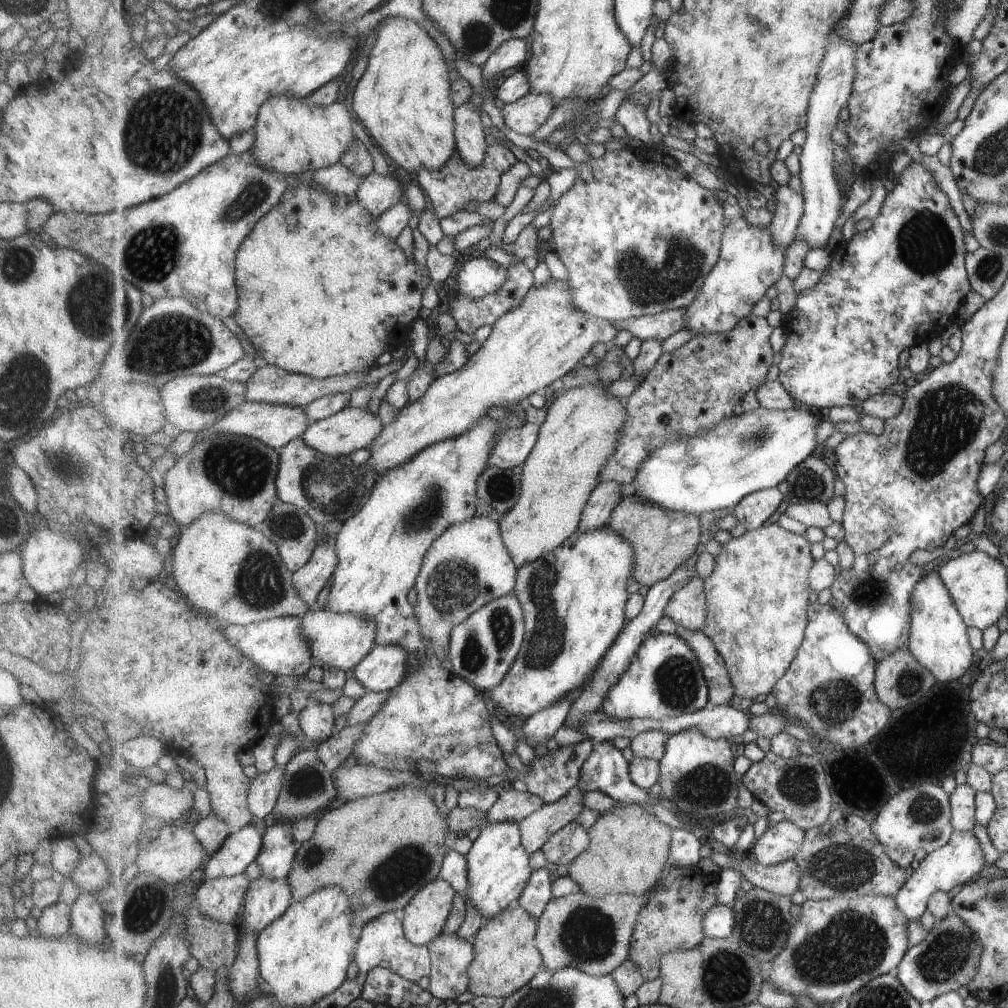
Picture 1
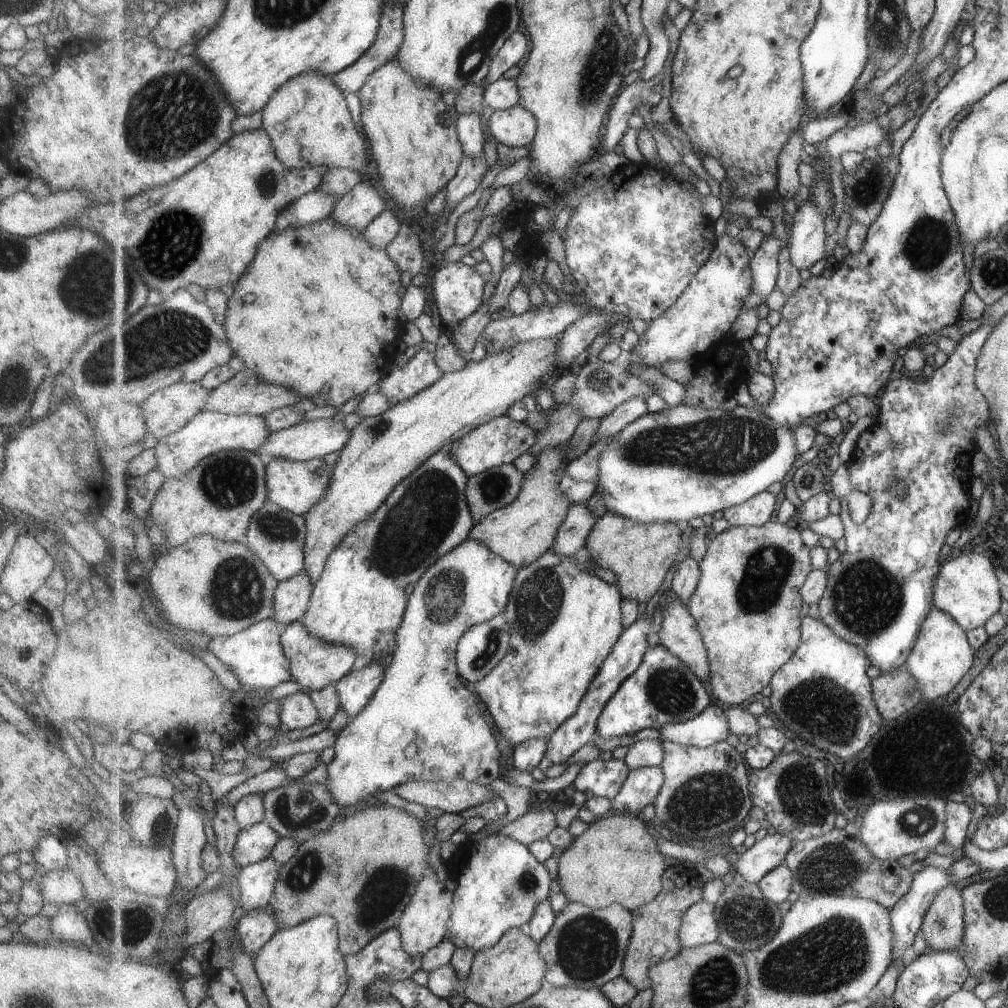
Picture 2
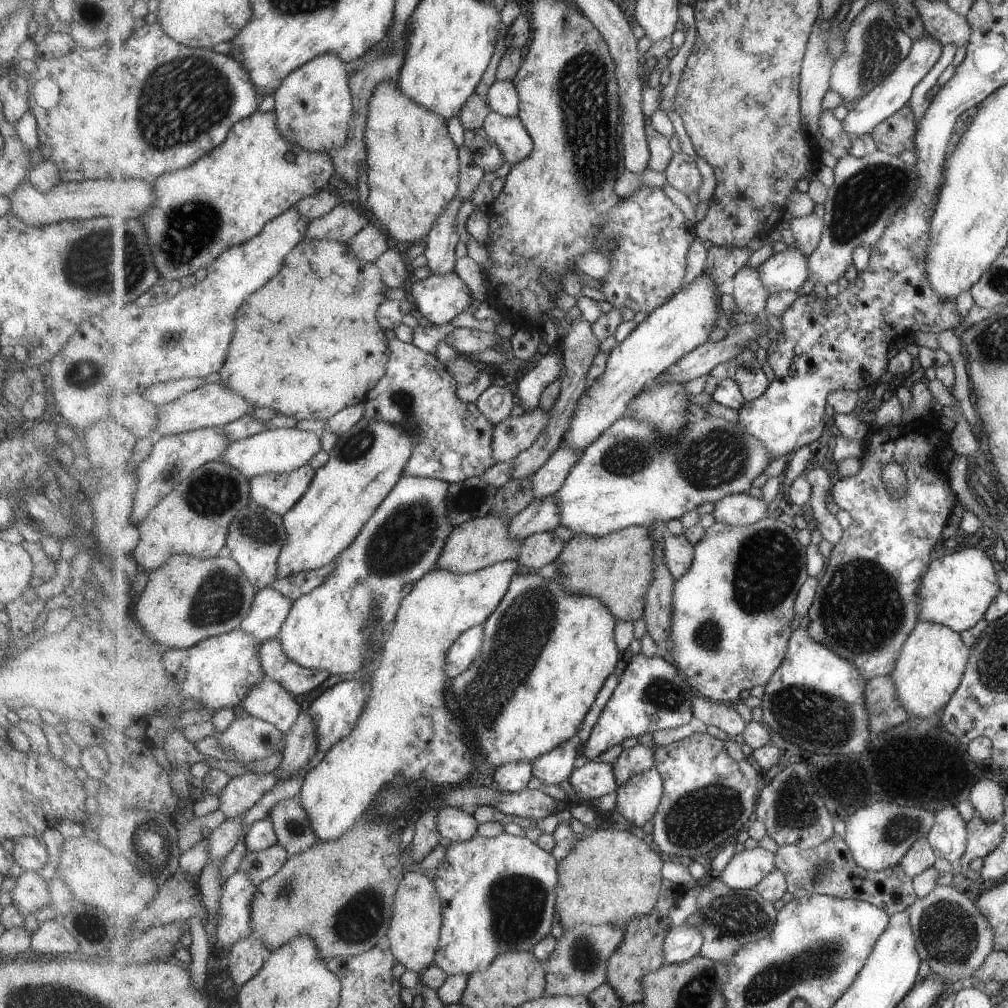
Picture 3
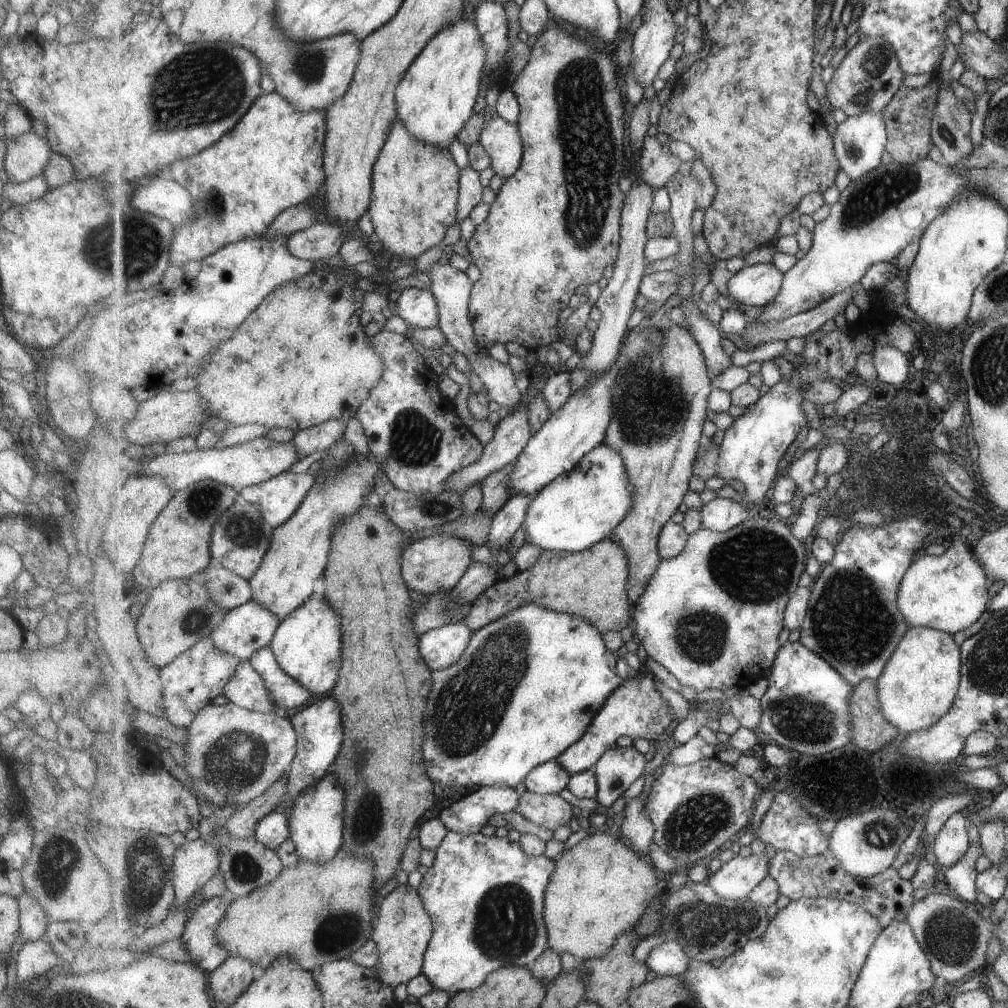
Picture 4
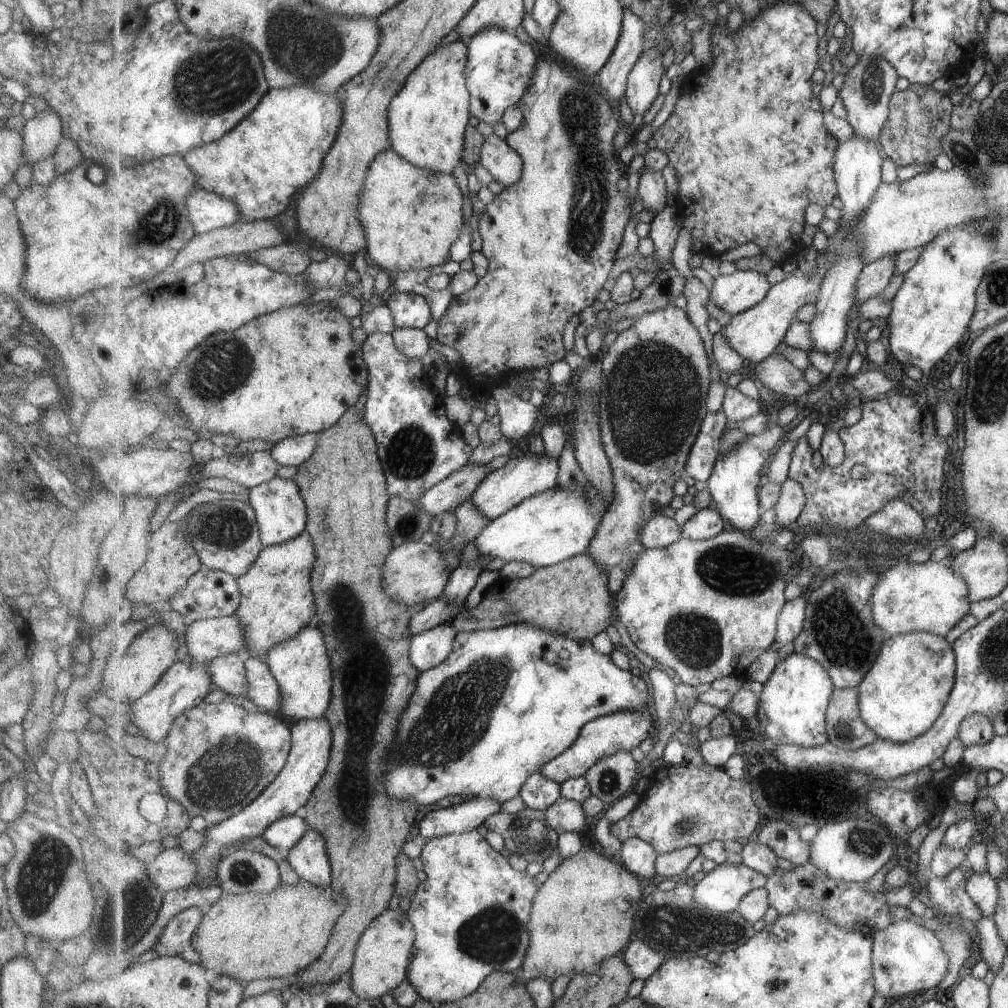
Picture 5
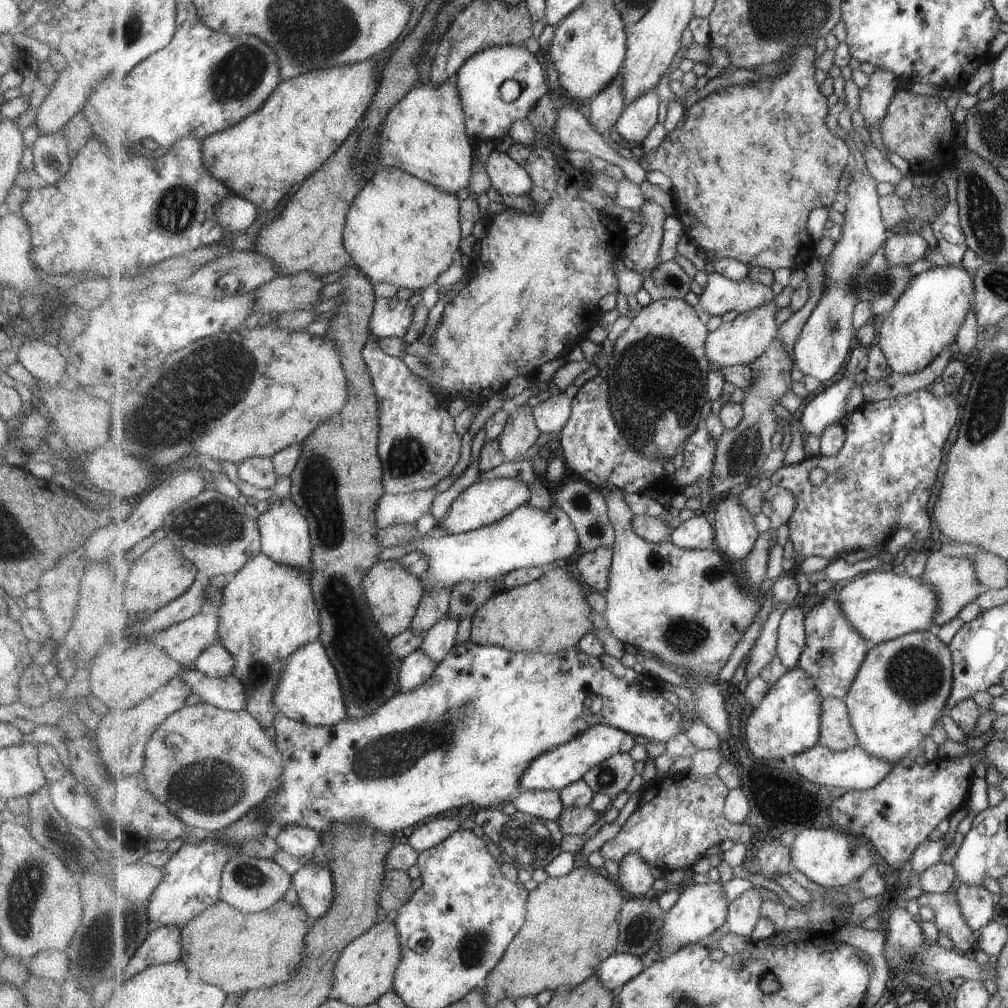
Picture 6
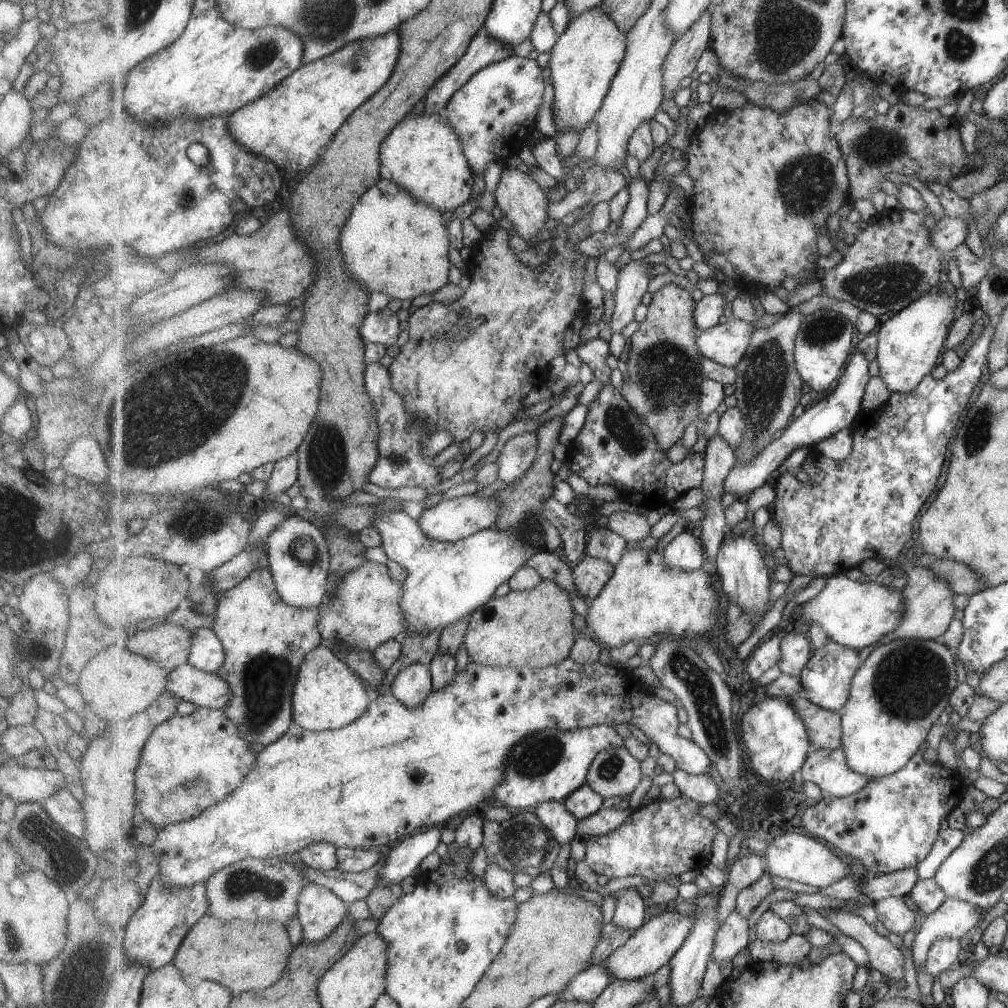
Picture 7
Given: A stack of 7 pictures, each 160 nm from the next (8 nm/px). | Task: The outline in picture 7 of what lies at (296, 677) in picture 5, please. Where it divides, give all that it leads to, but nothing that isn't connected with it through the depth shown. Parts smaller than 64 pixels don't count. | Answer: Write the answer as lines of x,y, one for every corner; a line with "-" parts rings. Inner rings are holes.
325,642
307,653
301,665
298,681
292,696
294,723
310,731
343,728
366,713
375,695
352,668
338,657

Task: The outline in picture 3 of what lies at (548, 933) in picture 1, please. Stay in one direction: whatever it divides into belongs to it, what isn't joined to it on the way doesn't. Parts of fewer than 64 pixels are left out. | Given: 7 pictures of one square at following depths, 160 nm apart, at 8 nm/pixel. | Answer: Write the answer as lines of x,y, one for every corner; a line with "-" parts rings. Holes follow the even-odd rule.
577,924
573,928
563,928
563,935
557,942
557,950
553,952
546,966
546,995
559,996
587,996
598,990
607,981
609,960
615,950
625,940
625,928
619,926
591,926
591,924

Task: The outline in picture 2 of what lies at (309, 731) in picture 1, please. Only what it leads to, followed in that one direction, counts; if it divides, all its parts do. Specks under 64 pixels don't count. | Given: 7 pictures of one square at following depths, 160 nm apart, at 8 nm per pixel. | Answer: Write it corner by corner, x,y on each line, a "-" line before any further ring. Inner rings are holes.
295,692
281,700
280,725
286,731
310,728
319,721
319,710
310,696

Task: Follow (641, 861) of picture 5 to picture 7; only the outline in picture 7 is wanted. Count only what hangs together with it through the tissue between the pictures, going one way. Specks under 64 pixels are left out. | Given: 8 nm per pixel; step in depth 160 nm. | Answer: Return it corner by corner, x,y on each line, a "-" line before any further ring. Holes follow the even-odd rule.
628,887
619,891
613,920
622,927
637,930
649,919
648,906
637,887

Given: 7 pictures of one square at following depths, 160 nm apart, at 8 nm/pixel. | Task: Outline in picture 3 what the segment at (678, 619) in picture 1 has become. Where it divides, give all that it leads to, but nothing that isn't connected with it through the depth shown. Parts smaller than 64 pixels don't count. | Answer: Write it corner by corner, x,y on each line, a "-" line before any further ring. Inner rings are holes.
667,533
664,554
667,567
676,580
680,580
689,572
693,564
694,547
684,535
673,536

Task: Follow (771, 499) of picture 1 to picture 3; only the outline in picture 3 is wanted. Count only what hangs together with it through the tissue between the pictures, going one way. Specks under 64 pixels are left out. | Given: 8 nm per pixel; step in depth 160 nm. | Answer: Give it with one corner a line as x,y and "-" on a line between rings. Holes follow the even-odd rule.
746,493
731,494
715,502
712,516
717,523
731,526
751,525
769,516
769,504

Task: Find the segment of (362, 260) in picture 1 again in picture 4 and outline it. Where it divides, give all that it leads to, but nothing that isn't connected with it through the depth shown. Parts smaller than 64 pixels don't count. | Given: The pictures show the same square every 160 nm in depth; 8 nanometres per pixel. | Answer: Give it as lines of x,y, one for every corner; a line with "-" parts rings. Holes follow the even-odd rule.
322,261
315,264
309,276
271,292
251,318
243,322
239,334
221,342
194,377
197,380
195,390
203,406
227,425
228,422
235,426
253,424
267,430
286,428
294,433
334,419
346,422
356,416
381,382
385,370
373,339
365,332
365,325
359,318
363,314
366,292
357,288
357,277
347,264
333,266

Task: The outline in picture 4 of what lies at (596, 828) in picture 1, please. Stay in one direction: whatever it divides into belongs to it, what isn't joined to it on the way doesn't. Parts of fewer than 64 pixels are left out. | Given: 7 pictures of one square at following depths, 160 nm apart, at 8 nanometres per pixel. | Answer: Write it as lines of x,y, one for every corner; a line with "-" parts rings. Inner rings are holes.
606,827
592,831
589,836
561,854
556,865
545,894
545,926
549,934
547,944
560,955
571,954
576,962
605,958
623,934
638,926
652,902
665,888
653,868
651,859
627,846
620,833

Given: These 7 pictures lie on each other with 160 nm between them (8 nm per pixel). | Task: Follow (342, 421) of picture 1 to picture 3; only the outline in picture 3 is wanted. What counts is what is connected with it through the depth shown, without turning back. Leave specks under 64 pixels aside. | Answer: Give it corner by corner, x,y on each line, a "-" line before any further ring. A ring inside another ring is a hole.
285,427
279,429
268,429
267,431
258,433
257,435
234,441
229,444
229,448
225,450
223,456
219,456
218,460
223,460
227,464
231,464
233,468
237,468
245,478
254,478
255,476
263,476
265,474
284,474
291,473
303,466
309,465
311,458
315,454
321,452
321,436
318,431
299,430
299,428

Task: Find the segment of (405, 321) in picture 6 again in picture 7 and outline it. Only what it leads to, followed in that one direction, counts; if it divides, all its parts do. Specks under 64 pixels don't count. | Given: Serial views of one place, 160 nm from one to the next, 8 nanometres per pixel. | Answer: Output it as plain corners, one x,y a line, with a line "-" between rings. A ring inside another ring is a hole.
388,307
369,313
362,326
366,344
382,344
386,347
399,344
405,338
405,332
406,325
399,318
397,310

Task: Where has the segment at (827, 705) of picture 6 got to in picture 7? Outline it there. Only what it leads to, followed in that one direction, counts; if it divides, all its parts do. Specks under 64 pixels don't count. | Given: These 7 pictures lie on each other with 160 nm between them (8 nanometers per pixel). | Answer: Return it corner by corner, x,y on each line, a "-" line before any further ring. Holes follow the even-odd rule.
803,695
793,697
793,702
806,722
813,749
834,751
843,747
841,713
823,708

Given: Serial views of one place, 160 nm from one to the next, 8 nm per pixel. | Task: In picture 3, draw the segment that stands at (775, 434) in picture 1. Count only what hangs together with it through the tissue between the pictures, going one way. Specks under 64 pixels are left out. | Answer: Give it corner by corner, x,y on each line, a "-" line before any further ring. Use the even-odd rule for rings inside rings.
630,414
615,422
597,442
593,442
581,460
573,466
565,484
555,496
561,506
559,526
577,534
607,536
631,526
649,526
651,522
675,520
685,512
697,511
703,502
719,502
731,494
744,494
753,488
753,482
769,468
771,456
767,448
747,430
739,420
729,422
716,414
691,422
679,436
665,438
651,424
637,420

